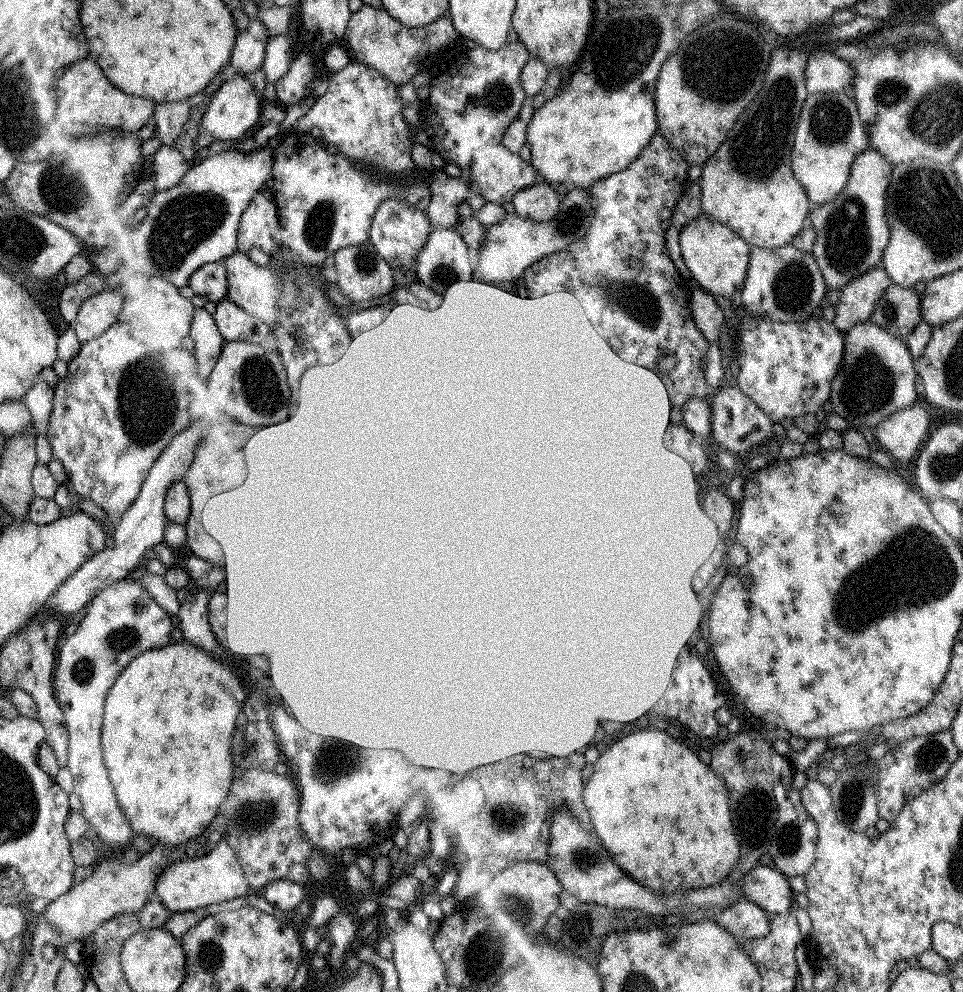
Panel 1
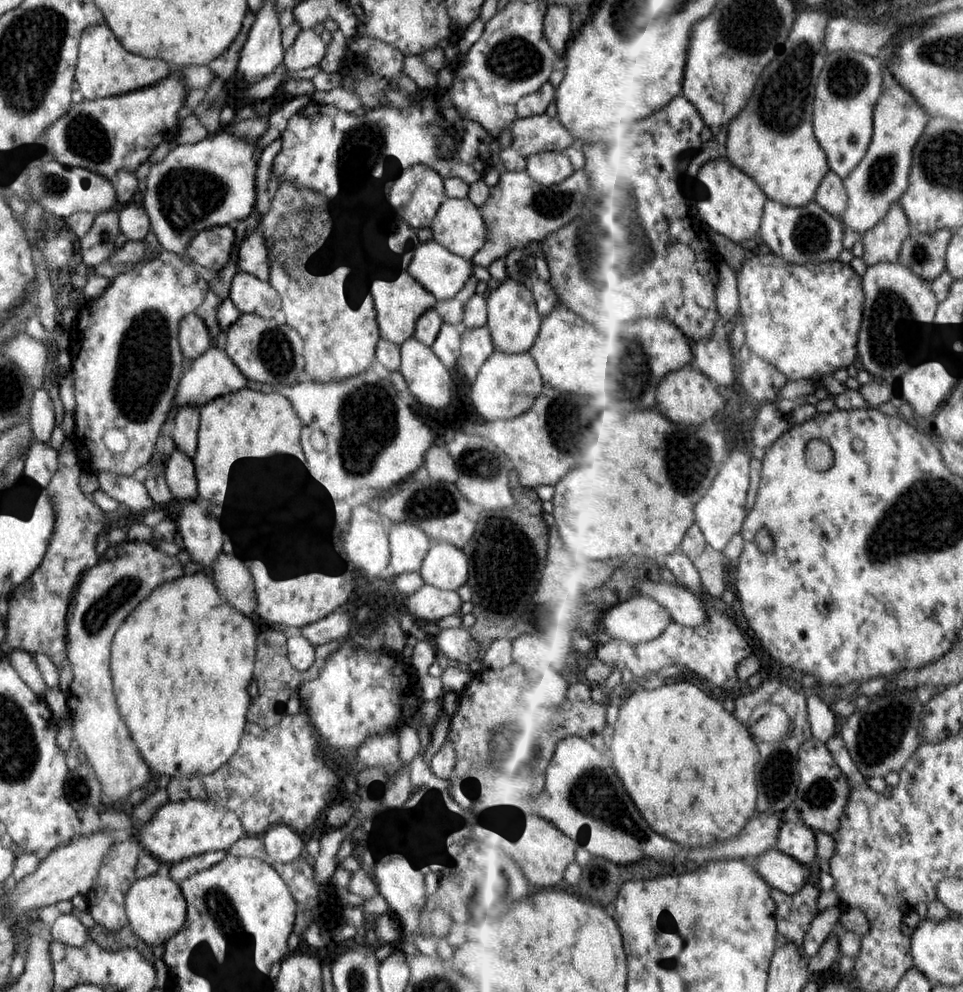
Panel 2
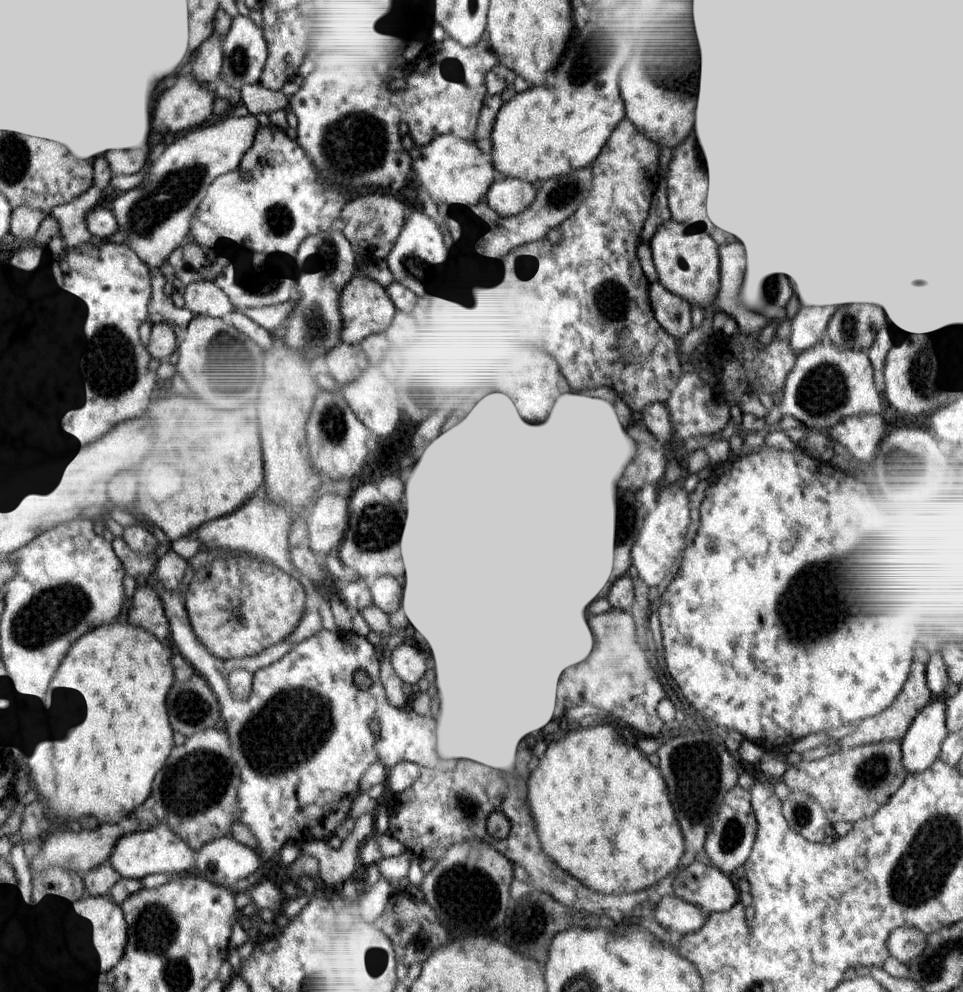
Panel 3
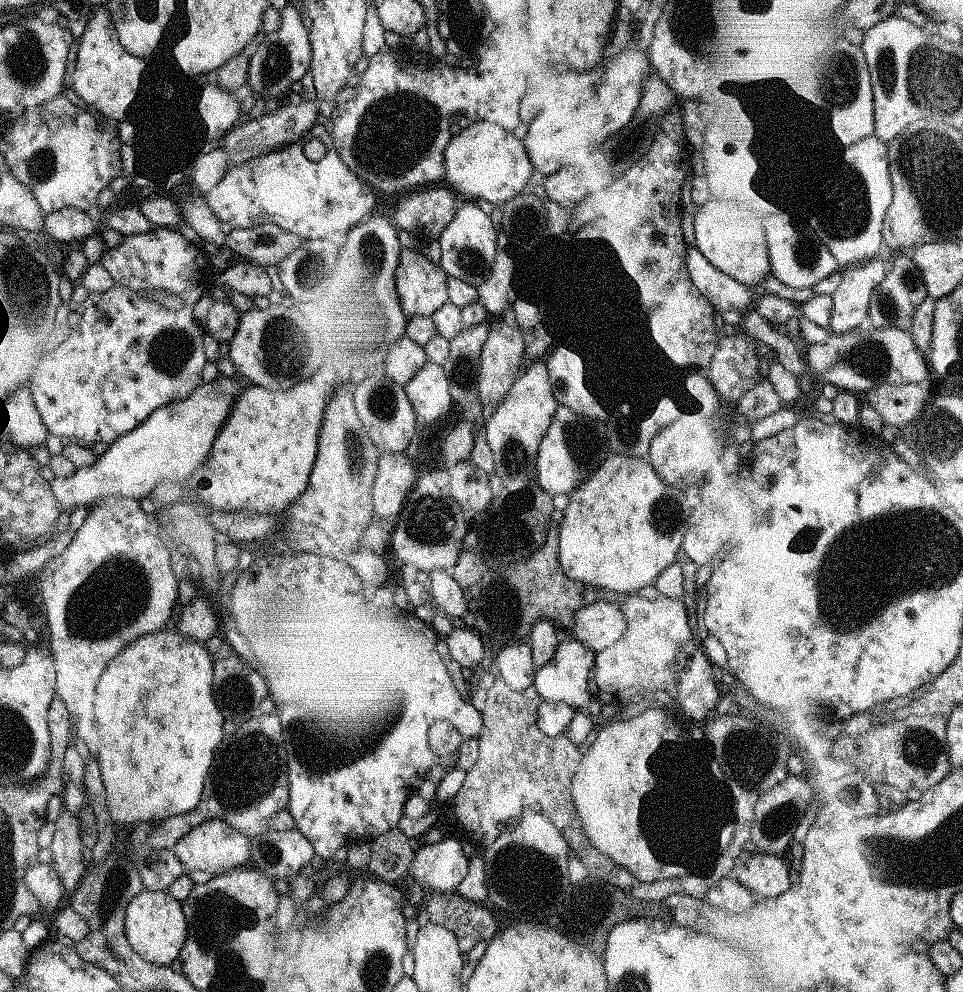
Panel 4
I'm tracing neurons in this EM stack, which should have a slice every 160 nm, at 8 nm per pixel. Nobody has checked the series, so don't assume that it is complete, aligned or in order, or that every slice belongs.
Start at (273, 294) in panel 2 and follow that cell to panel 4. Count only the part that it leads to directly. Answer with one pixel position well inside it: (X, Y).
(248, 277)

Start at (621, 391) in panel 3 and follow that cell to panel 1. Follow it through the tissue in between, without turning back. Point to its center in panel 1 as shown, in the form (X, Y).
(584, 297)

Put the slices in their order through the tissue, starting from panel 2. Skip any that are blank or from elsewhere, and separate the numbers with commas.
2, 1, 3, 4

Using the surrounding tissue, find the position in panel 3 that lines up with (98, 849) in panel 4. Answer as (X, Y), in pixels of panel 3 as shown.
(38, 860)

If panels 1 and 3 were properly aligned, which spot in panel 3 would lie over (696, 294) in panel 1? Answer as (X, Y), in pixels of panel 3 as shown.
(665, 285)

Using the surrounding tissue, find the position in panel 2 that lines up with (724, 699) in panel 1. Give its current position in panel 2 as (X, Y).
(737, 656)

